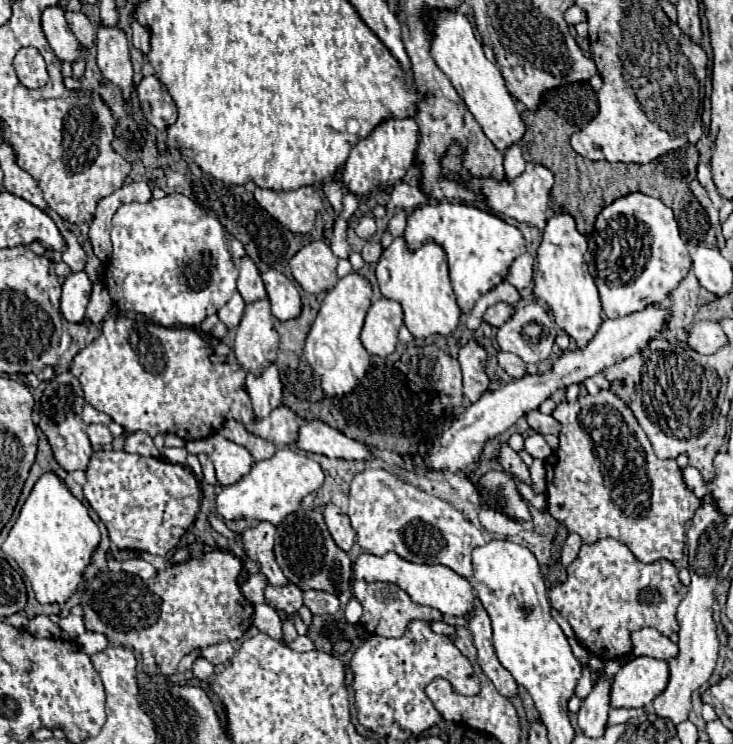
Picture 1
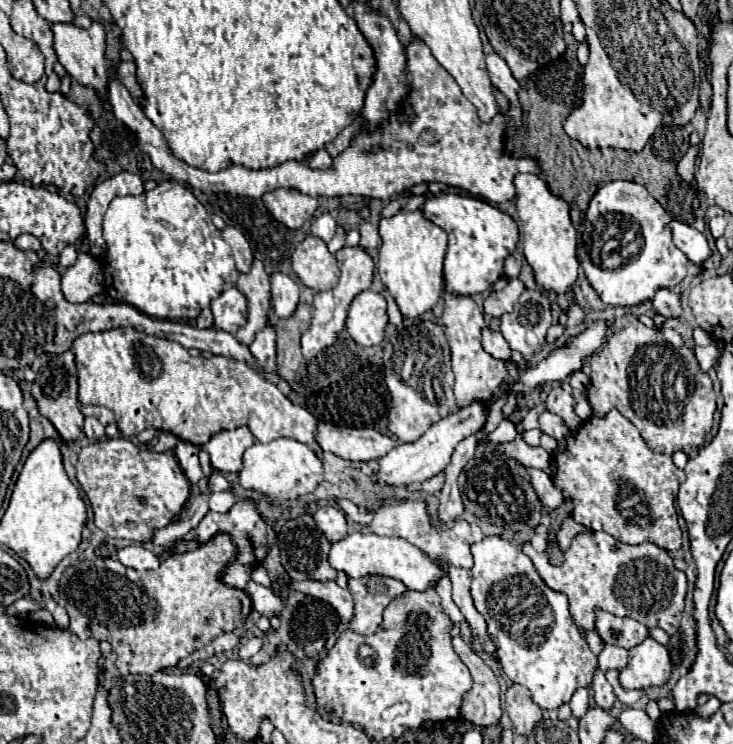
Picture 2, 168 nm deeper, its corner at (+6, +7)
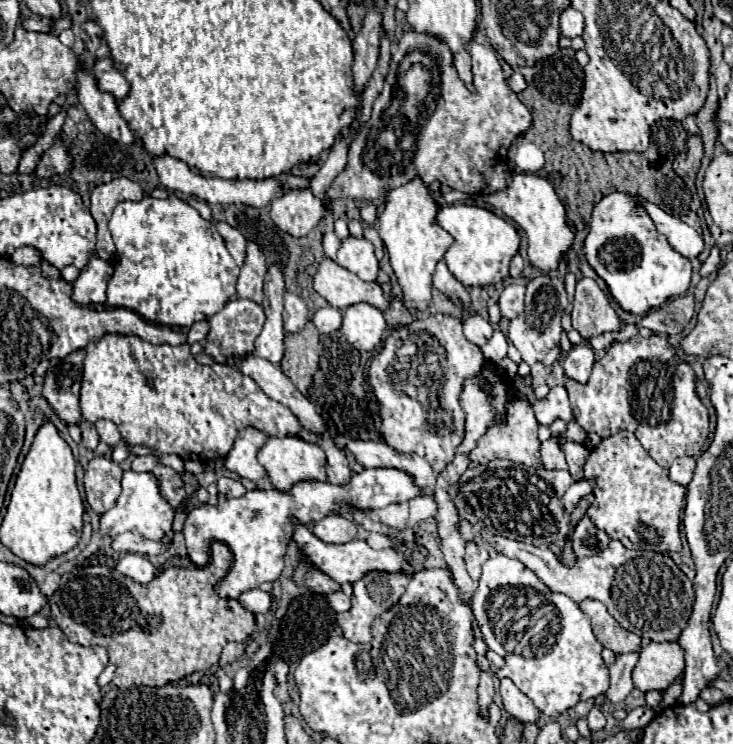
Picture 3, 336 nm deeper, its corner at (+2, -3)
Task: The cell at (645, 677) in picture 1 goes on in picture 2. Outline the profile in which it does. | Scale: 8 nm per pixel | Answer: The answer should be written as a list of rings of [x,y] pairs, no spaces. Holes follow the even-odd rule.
[[[646,638],[628,654],[628,664],[620,670],[620,686],[624,690],[662,686],[672,674],[668,648],[654,638]]]

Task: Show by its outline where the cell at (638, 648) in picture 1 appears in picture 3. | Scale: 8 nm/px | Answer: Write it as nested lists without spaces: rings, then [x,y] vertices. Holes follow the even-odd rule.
[[[582,600],[578,604],[592,620],[594,636],[610,648],[614,654],[626,654],[640,650],[640,636],[624,630],[606,610],[606,606],[598,600]]]

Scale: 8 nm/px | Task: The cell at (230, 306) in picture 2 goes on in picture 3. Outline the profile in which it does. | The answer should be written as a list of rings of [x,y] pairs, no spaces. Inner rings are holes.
[[[230,300],[216,316],[212,316],[210,332],[206,336],[204,352],[218,364],[226,364],[228,356],[244,356],[244,352],[254,352],[254,340],[258,338],[266,316],[260,304],[252,300]]]

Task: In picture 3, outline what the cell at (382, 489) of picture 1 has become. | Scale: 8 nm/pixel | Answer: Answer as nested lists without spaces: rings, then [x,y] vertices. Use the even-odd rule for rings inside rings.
[[[476,542],[466,544],[466,568],[472,580],[478,580],[482,574],[482,564],[488,560],[488,550],[484,546],[478,546]]]

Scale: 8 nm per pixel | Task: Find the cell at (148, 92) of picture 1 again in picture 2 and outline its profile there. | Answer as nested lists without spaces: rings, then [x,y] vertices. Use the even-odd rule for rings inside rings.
[[[120,62],[118,64],[118,78],[130,90],[132,98],[144,98],[144,90],[136,80],[136,64],[134,62]]]

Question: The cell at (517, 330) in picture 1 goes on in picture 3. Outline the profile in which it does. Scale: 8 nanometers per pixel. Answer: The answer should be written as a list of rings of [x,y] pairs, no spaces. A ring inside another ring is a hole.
[[[542,274],[542,276],[532,278],[526,284],[524,314],[514,318],[508,328],[508,338],[518,348],[518,352],[522,354],[522,360],[526,364],[532,366],[536,362],[542,362],[542,358],[548,354],[548,350],[558,346],[560,334],[562,334],[560,320],[562,320],[566,306],[568,306],[568,296],[564,290],[564,282],[556,274]]]

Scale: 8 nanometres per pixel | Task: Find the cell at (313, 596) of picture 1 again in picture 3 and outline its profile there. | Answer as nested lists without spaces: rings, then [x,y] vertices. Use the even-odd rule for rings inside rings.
[[[340,590],[340,592],[334,592],[328,596],[328,602],[330,606],[336,610],[336,612],[346,612],[352,604],[350,604],[350,598]]]

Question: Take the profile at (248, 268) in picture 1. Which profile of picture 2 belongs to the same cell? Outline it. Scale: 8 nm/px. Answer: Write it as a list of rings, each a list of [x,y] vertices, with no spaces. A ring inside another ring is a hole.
[[[226,228],[226,230],[222,232],[222,238],[224,238],[224,240],[230,244],[230,248],[232,248],[232,256],[234,256],[234,260],[236,260],[238,272],[248,274],[248,270],[252,268],[254,256],[252,256],[250,244],[248,244],[248,240],[244,238],[244,234],[238,232],[236,228]]]

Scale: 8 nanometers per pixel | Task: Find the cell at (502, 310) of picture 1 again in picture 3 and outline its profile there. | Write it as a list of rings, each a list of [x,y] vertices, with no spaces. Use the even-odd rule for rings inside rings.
[[[510,284],[504,288],[500,296],[500,312],[508,320],[524,312],[524,286],[522,284]]]

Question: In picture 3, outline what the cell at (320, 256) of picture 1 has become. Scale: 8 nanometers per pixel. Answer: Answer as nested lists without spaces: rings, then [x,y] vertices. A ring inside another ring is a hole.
[[[330,258],[322,260],[318,266],[314,290],[340,310],[358,302],[368,302],[380,310],[388,310],[392,302],[392,296],[386,294],[378,282],[364,282]]]

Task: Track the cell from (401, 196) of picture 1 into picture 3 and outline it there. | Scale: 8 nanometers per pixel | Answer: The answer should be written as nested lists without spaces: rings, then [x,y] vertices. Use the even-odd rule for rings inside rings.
[[[514,172],[510,184],[494,194],[472,195],[471,200],[483,201],[492,204],[494,208],[500,208],[506,216],[510,216],[528,236],[528,258],[534,266],[538,266],[542,272],[550,272],[558,266],[562,260],[564,250],[570,250],[574,242],[574,232],[566,224],[566,210],[556,196],[554,188],[550,182],[538,174],[524,174],[524,172]]]

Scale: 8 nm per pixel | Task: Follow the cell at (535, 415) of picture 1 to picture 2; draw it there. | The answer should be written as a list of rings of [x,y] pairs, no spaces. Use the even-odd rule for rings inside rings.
[[[544,410],[544,412],[540,414],[538,422],[540,422],[540,430],[542,430],[544,434],[554,436],[556,440],[566,438],[566,436],[568,436],[568,432],[570,432],[570,428],[564,424],[564,420],[562,420],[560,416],[552,414],[550,410]]]

